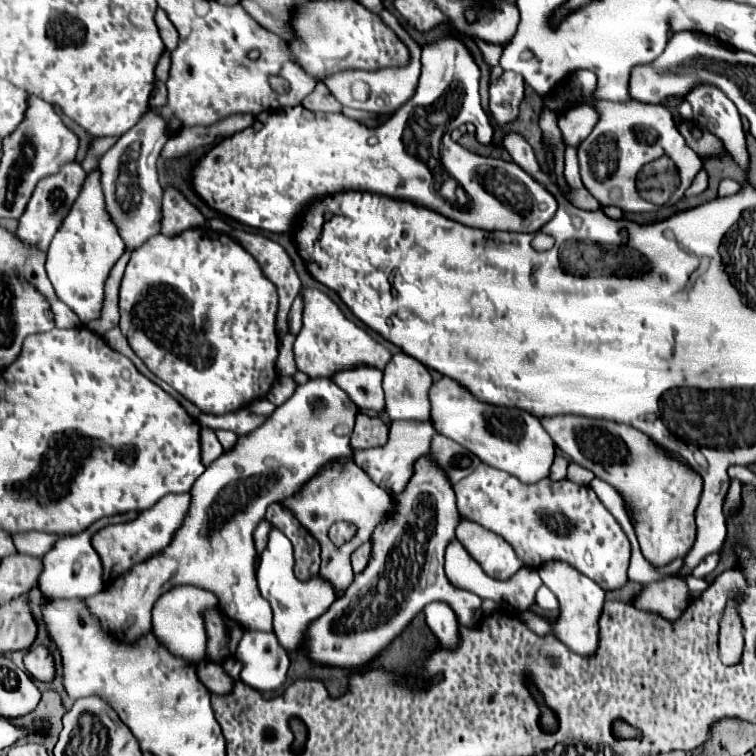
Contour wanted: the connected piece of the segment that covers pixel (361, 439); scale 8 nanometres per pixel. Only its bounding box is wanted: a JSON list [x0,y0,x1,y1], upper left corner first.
[352,413,388,449]

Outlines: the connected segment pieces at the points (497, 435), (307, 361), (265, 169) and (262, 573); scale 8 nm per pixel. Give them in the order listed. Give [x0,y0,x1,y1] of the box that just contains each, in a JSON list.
[[430,377,555,483],[294,287,392,379],[192,37,558,233],[256,527,336,651]]

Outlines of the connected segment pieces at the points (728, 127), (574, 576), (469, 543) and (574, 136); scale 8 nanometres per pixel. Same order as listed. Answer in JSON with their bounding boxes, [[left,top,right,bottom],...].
[[686,85,748,169],[538,561,604,657],[456,521,524,581],[558,104,598,145]]

